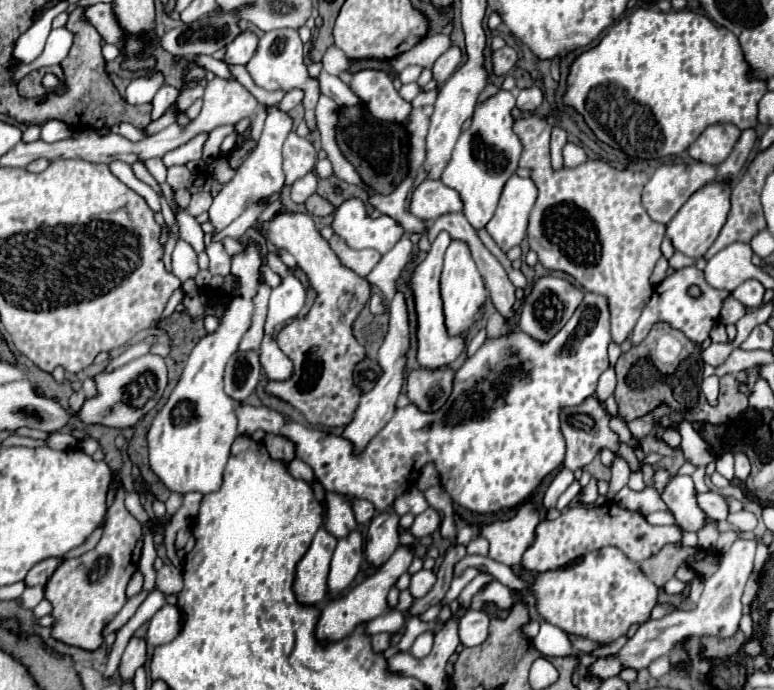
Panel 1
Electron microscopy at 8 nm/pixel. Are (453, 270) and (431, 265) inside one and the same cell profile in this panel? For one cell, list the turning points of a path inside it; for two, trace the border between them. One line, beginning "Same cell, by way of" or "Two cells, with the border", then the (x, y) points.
Two cells, with the border (453, 239), (446, 250), (440, 278), (443, 317), (445, 317), (445, 323), (451, 337), (463, 333), (468, 334)

